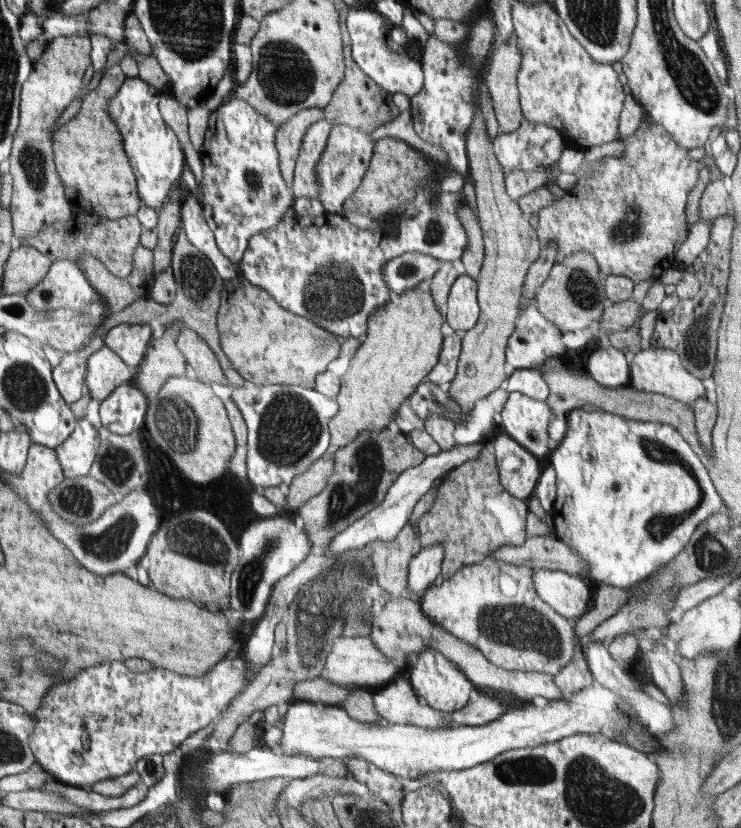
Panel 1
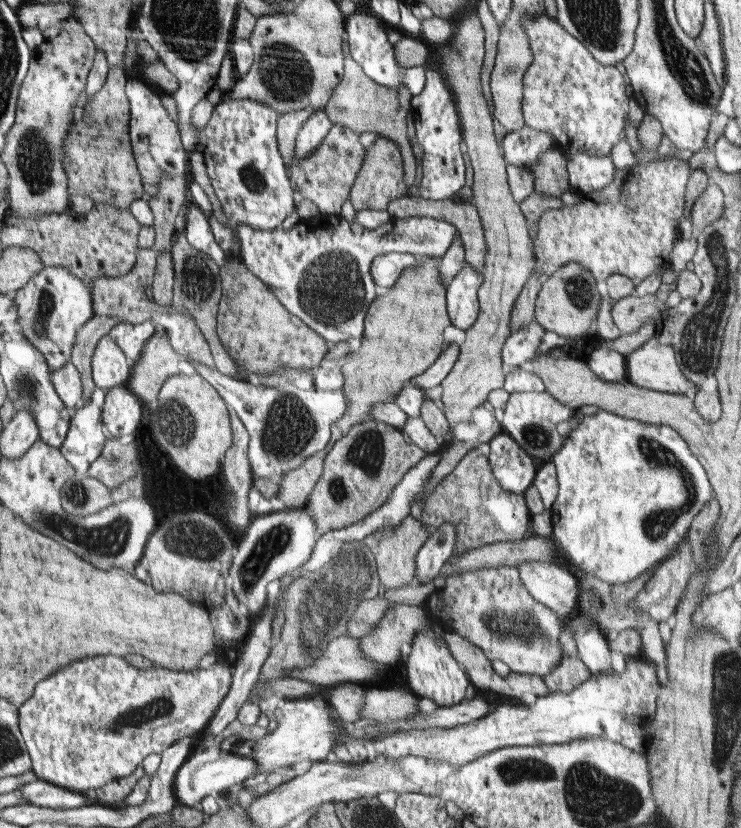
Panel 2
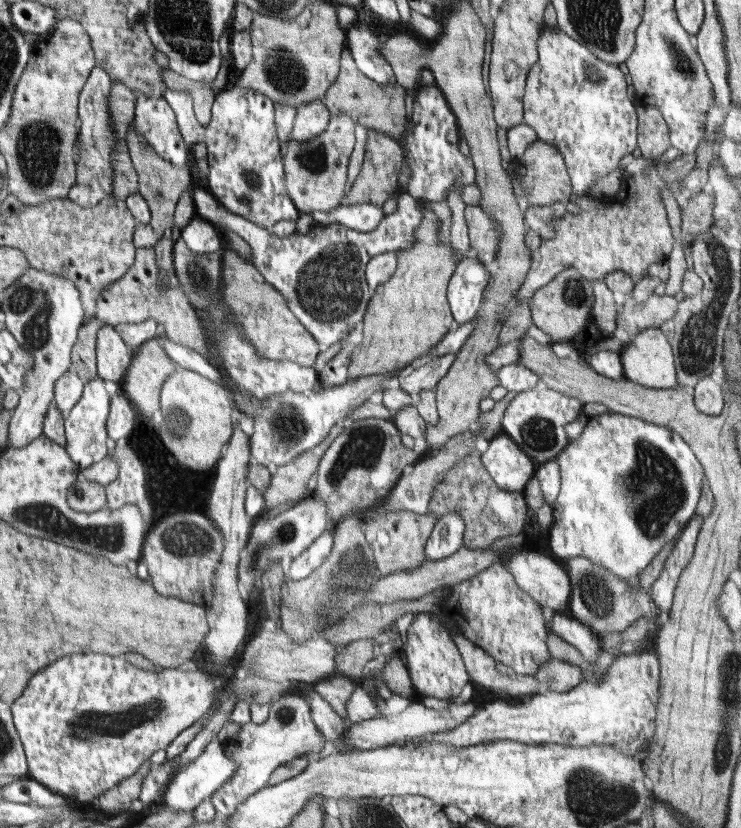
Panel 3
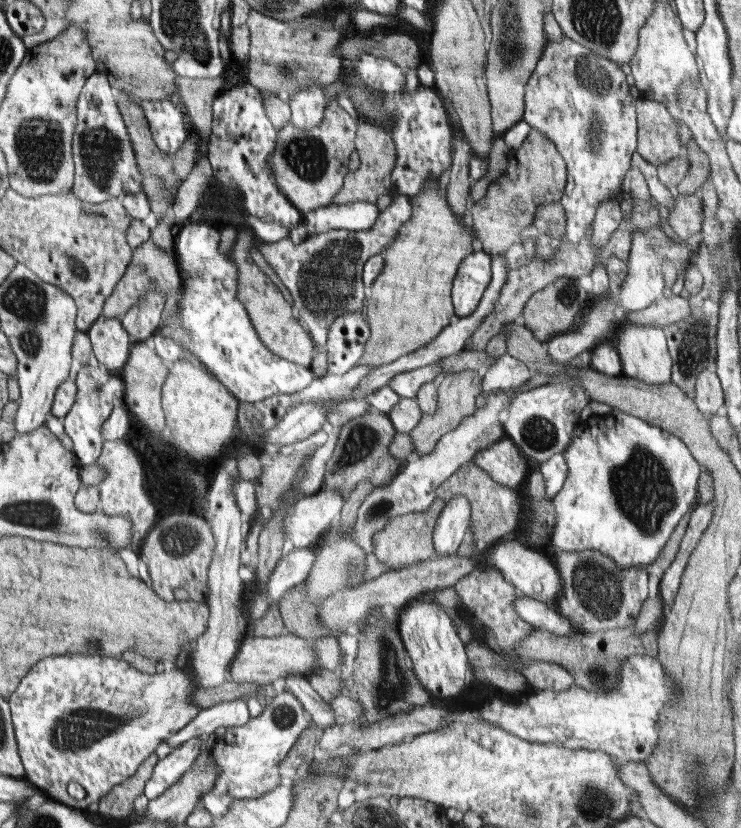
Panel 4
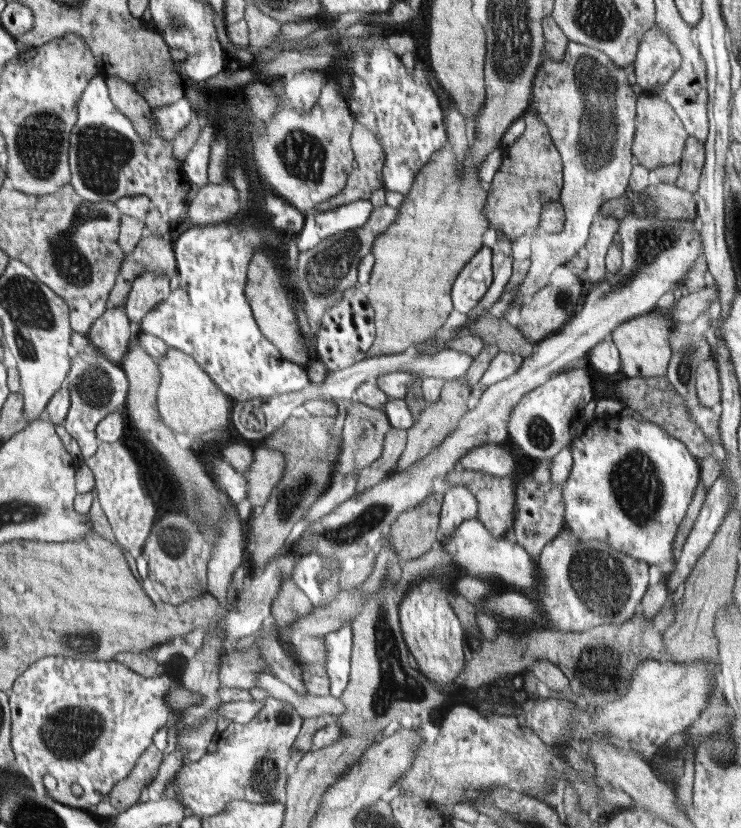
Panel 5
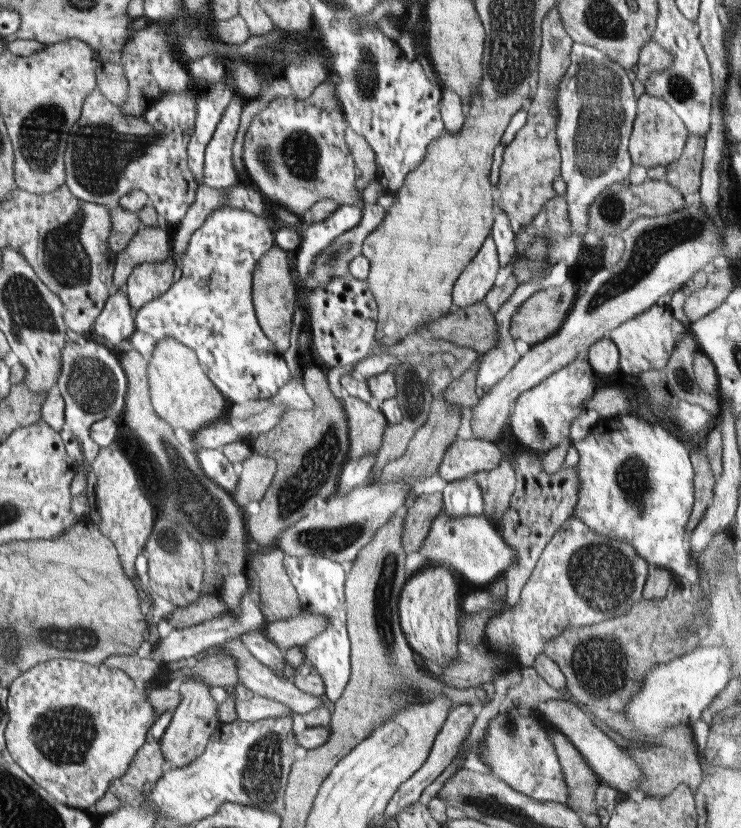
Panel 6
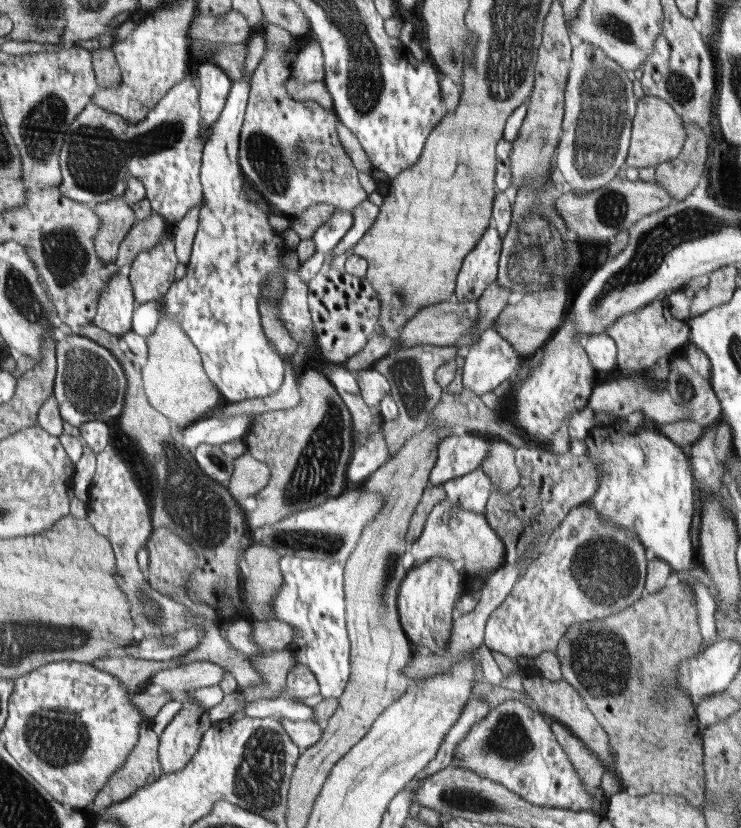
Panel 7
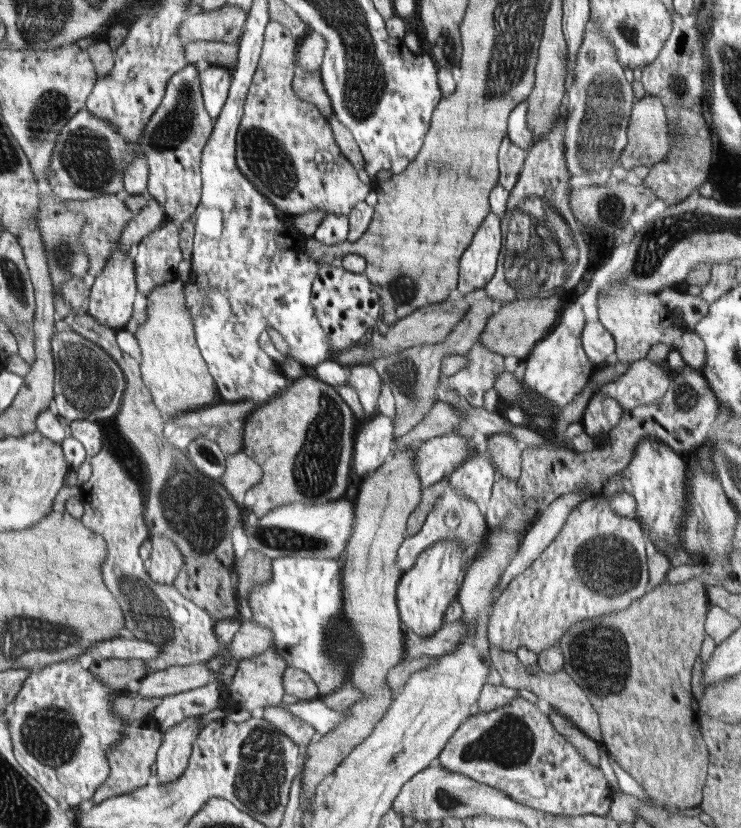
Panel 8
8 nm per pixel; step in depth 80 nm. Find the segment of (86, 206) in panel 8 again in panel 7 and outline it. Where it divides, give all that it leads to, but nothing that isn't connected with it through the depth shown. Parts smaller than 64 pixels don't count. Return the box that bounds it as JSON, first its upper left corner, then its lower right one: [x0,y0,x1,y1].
[90,197,137,266]

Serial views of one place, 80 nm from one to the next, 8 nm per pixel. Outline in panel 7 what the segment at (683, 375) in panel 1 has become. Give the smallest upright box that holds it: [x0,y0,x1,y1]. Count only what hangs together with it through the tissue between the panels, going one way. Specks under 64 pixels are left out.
[606,298,690,372]

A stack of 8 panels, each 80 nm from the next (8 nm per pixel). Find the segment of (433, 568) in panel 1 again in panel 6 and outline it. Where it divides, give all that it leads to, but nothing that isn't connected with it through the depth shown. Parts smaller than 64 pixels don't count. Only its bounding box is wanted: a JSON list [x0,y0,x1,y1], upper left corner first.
[443,477,483,517]

